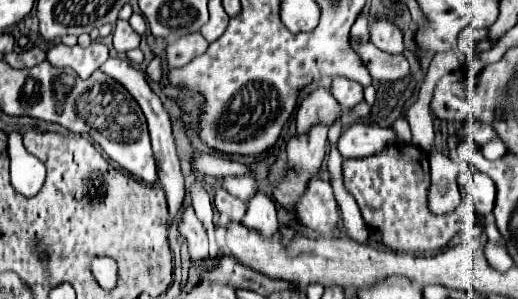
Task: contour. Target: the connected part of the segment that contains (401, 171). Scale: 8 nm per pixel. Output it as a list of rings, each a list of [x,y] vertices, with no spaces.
[[[398,142],[388,146],[384,152],[368,158],[344,160],[342,176],[344,188],[354,196],[366,226],[382,234],[380,244],[384,244],[388,250],[396,252],[438,250],[446,246],[460,228],[468,228],[474,222],[474,206],[464,192],[462,204],[454,212],[446,216],[430,214],[430,210],[426,208],[426,194],[430,186],[428,154],[414,144]]]

